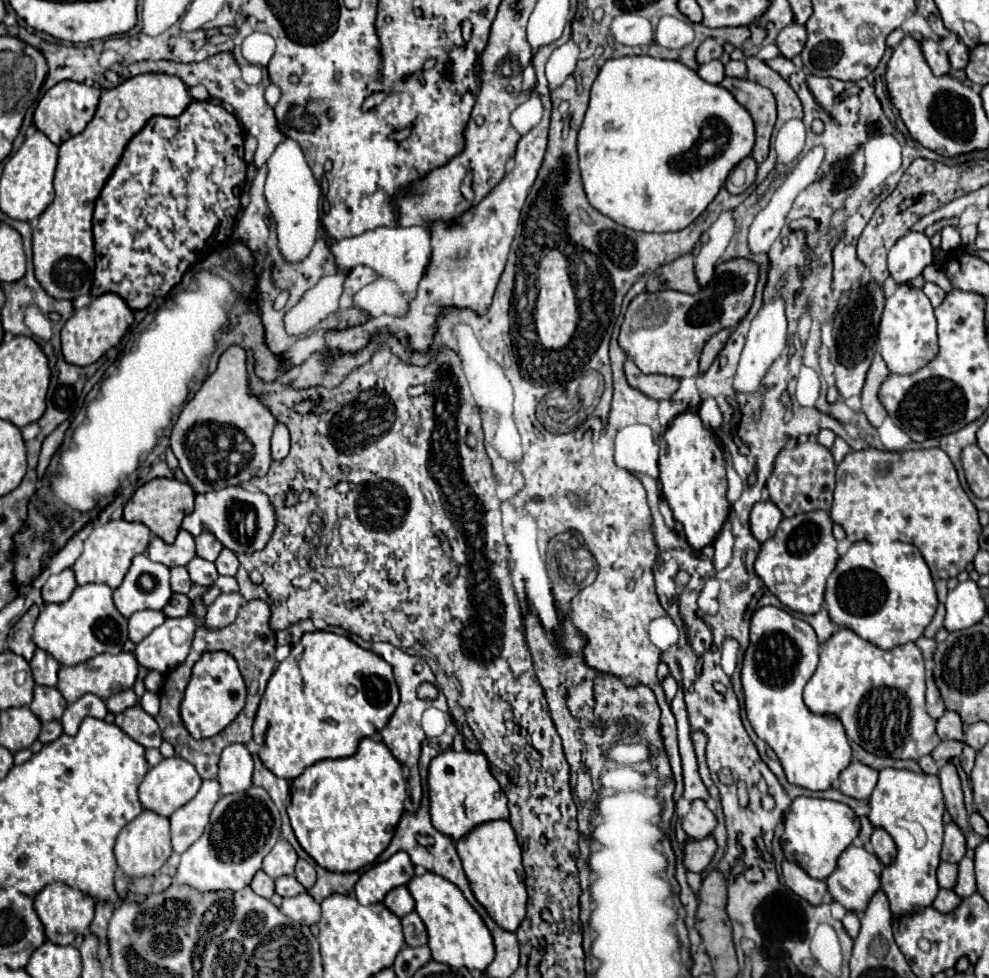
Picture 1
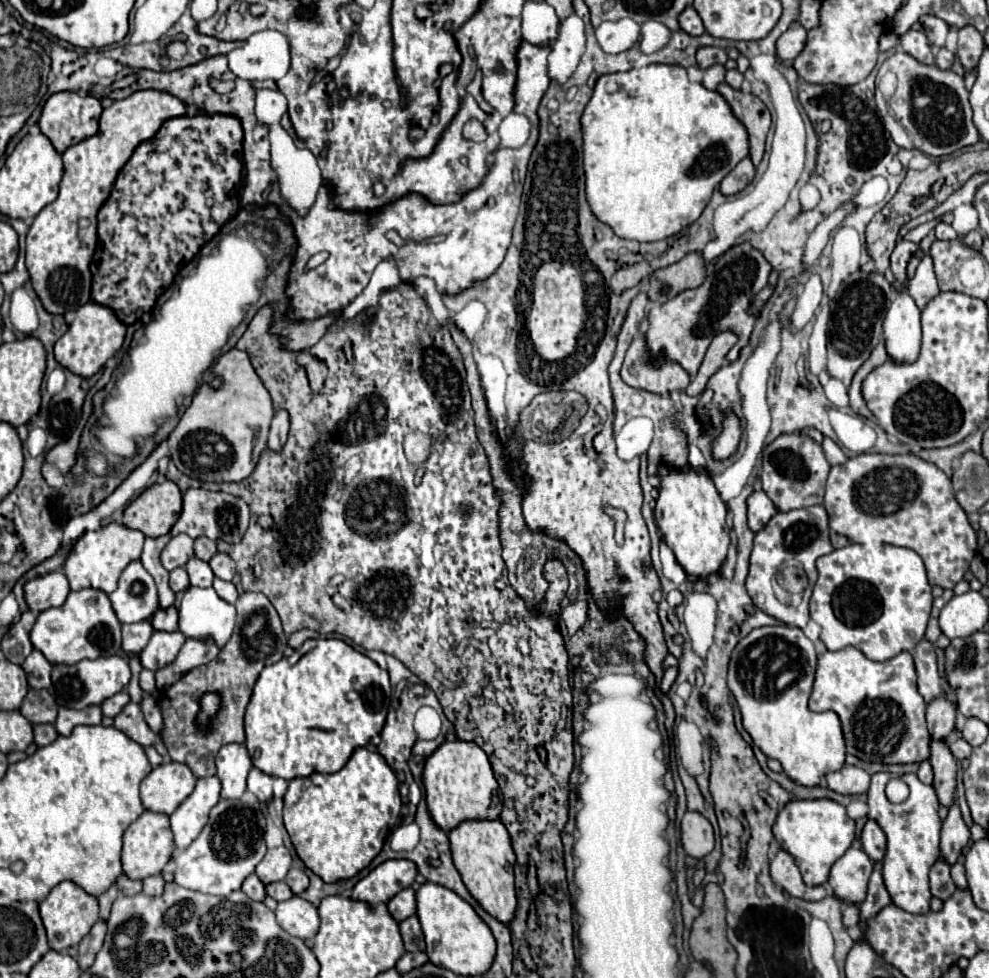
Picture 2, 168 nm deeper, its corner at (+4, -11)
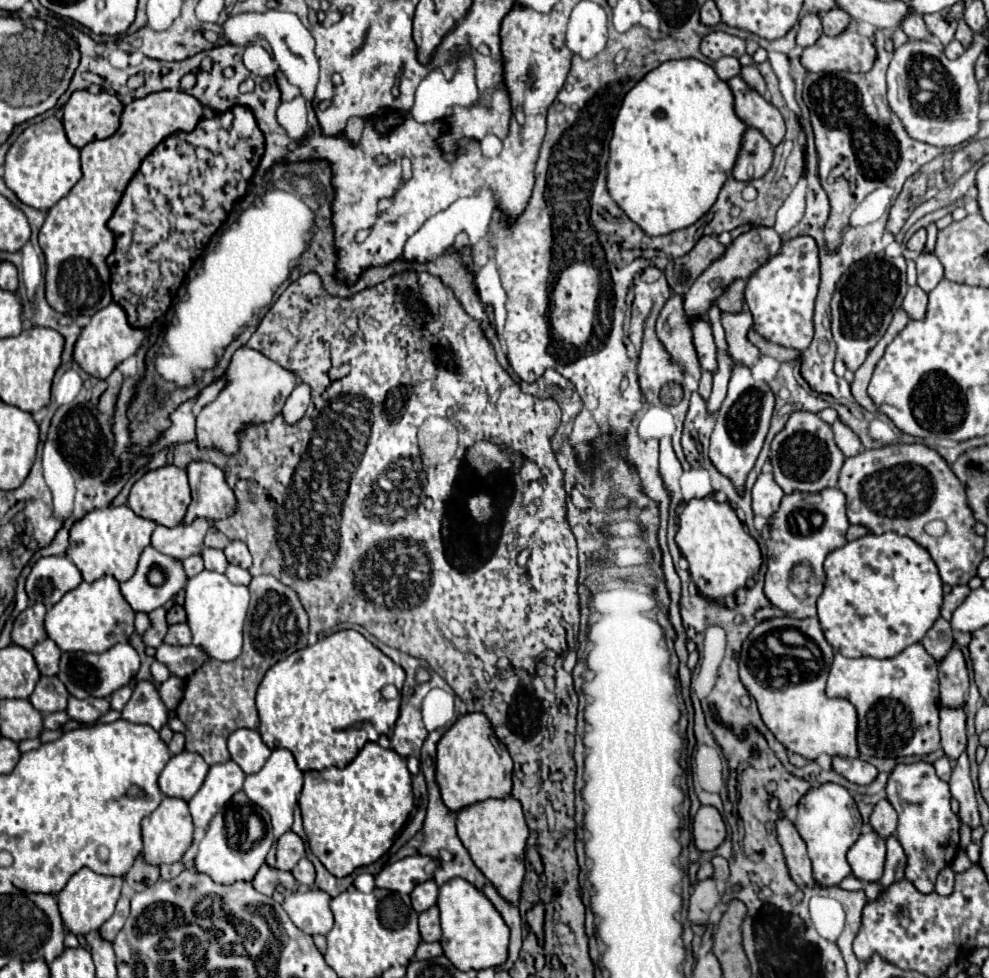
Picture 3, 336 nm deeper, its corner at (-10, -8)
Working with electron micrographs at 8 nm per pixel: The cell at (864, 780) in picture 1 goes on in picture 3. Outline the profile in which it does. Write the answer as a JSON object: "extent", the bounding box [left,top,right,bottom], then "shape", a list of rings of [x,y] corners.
{"extent":[832,756,878,786],"shape":[[[834,756],[834,758],[832,758],[832,768],[834,768],[838,774],[842,774],[844,778],[848,778],[850,782],[862,784],[862,786],[864,786],[864,784],[870,784],[870,782],[878,776],[876,766],[872,766],[872,764],[868,764],[868,762],[860,760],[860,758],[848,760],[848,758],[844,758],[844,756]]]}

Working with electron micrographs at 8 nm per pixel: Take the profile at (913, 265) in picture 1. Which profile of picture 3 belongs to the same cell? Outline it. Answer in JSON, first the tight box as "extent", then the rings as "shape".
{"extent":[906,228,926,252],"shape":[[[920,228],[920,230],[914,232],[912,238],[906,242],[906,248],[908,248],[908,250],[922,252],[922,250],[924,250],[924,244],[926,244],[926,228]]]}

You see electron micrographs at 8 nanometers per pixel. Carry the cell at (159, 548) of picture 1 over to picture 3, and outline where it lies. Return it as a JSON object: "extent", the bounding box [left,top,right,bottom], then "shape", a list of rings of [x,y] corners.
{"extent":[152,520,210,560],"shape":[[[194,520],[192,524],[178,524],[174,528],[156,526],[152,534],[152,546],[160,550],[162,554],[174,556],[178,560],[184,560],[192,554],[198,554],[204,542],[204,534],[208,532],[210,522],[206,520]]]}

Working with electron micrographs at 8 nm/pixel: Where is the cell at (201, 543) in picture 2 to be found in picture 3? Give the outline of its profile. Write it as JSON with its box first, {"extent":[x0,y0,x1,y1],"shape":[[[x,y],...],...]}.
{"extent":[204,526,230,550],"shape":[[[214,526],[208,528],[206,538],[204,538],[204,546],[210,546],[210,548],[218,548],[218,550],[222,550],[228,542],[230,542],[230,540],[228,540],[220,530],[216,530]]]}

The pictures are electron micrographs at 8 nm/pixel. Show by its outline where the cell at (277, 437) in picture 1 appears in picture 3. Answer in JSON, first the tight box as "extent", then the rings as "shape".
{"extent":[282,382,310,424],"shape":[[[298,382],[296,388],[292,390],[292,394],[288,396],[288,400],[286,400],[284,408],[282,408],[282,414],[284,414],[286,422],[294,424],[304,416],[308,406],[310,406],[310,388],[308,388],[308,384]]]}

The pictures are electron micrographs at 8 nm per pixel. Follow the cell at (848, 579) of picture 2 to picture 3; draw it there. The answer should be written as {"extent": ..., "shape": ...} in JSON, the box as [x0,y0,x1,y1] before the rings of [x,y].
{"extent":[818,532,944,658],"shape":[[[886,532],[880,536],[866,534],[864,538],[852,540],[830,552],[824,562],[824,572],[826,582],[822,594],[818,596],[818,618],[826,640],[842,656],[892,658],[910,644],[920,642],[940,616],[944,592],[938,568],[930,554],[908,536],[898,536],[896,532]]]}

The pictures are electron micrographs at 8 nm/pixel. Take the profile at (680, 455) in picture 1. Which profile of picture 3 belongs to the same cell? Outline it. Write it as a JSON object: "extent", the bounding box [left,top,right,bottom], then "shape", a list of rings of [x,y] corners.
{"extent":[676,498,762,602],"shape":[[[712,498],[690,500],[682,504],[676,542],[690,564],[690,576],[698,592],[714,602],[724,602],[760,570],[762,554],[758,542],[746,532],[730,504],[718,504]]]}

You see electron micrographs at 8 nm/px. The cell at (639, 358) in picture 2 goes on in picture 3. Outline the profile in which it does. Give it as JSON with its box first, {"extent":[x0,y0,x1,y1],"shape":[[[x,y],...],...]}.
{"extent":[656,294,702,380],"shape":[[[674,294],[668,298],[656,322],[656,334],[672,354],[672,360],[678,362],[694,380],[700,380],[702,370],[692,344],[692,320],[684,312],[684,296]]]}

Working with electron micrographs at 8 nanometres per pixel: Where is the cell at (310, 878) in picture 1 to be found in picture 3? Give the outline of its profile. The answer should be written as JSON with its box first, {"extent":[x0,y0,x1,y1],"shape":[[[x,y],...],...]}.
{"extent":[292,858,316,886],"shape":[[[302,858],[302,860],[296,864],[296,868],[292,870],[292,874],[294,874],[296,882],[302,884],[302,886],[312,886],[312,884],[314,884],[316,872],[314,872],[314,866],[312,866],[312,862],[310,862],[308,858]]]}

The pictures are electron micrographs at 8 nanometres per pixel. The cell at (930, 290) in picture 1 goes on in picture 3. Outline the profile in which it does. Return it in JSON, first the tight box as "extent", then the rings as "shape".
{"extent":[916,252,944,292],"shape":[[[922,252],[918,256],[916,270],[918,270],[918,286],[924,292],[930,292],[944,278],[944,268],[942,268],[940,260],[930,252]]]}

